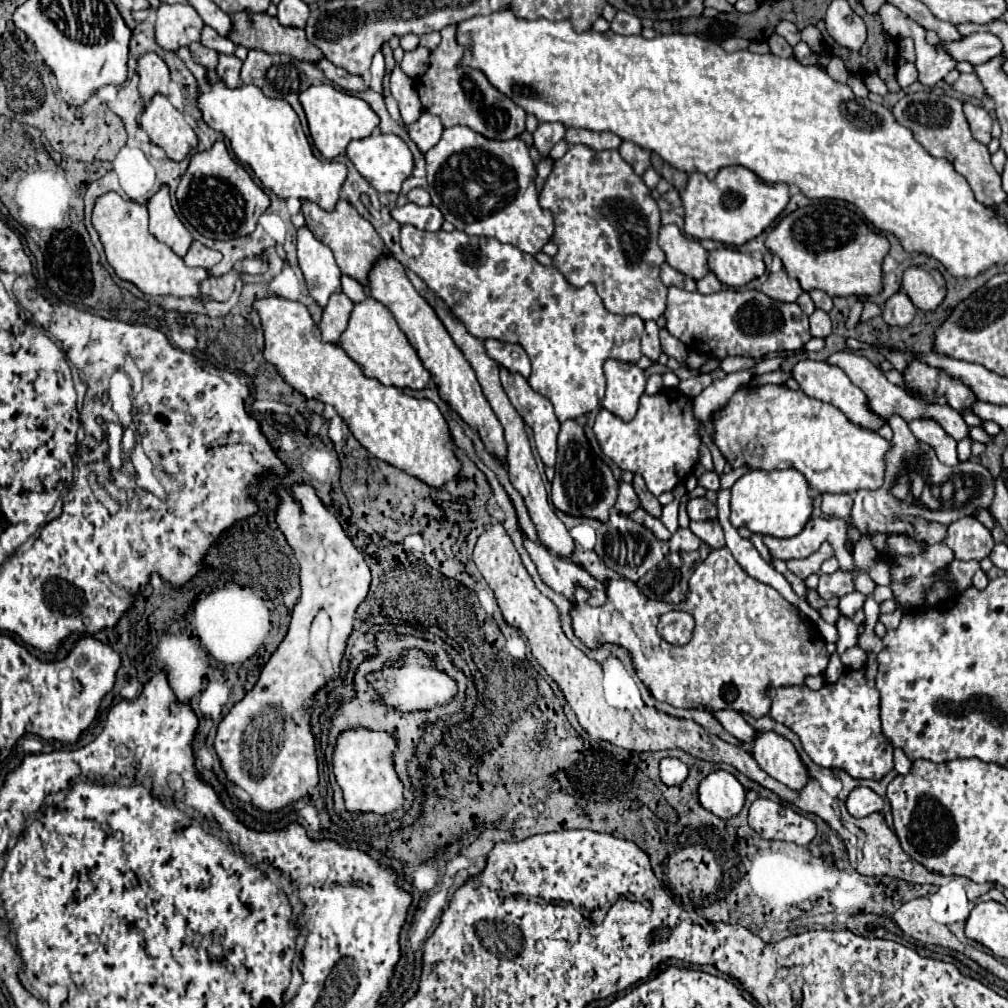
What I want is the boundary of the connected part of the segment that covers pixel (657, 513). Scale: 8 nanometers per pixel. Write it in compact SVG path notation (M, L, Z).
M635 475L635 479L633 479L633 487L635 487L635 491L637 491L639 499L641 499L641 507L643 507L649 515L653 515L653 517L661 517L661 503L657 501L655 495L649 493L649 489L647 489L647 485L645 485L645 481L643 481L641 475Z

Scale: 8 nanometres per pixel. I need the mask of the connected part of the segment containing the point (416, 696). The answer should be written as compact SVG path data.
M407 651L407 661L401 669L393 669L397 673L397 691L389 691L385 687L383 681L379 681L375 675L369 675L369 681L373 683L373 687L379 691L379 695L383 697L383 701L387 701L387 705L393 705L395 709L401 711L415 711L415 709L429 709L429 707L437 707L447 703L453 693L455 693L455 681L449 679L445 673L439 673L431 667L431 657L425 655L417 655L417 651Z

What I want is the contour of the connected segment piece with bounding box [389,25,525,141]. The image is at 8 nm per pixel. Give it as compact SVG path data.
M453 25L445 27L441 31L441 37L443 37L441 45L431 53L431 65L423 77L419 77L413 83L401 71L399 65L395 67L395 71L391 75L389 89L391 89L393 99L399 105L399 113L401 113L405 127L415 123L419 119L421 111L425 109L425 111L437 115L445 127L467 125L475 133L479 133L487 139L495 139L495 141L507 141L507 139L519 137L525 131L525 111L521 107L517 107L507 95L501 95L485 79L485 75L481 75L481 71L473 71L471 67L457 67L463 51L461 51L461 47L457 47L457 41L453 35Z

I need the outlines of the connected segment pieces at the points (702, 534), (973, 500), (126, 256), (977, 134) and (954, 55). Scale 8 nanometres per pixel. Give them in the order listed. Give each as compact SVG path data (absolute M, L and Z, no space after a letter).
M705 519L705 521L691 521L689 529L701 539L705 541L711 549L719 549L725 545L723 539L723 529L719 525L717 519Z
M899 415L889 417L889 427L893 429L893 439L891 449L885 455L883 485L875 491L857 491L853 495L855 505L851 511L851 521L863 535L871 535L875 531L911 531L911 527L903 521L895 521L895 517L901 515L915 515L949 525L961 517L973 515L977 507L991 507L995 479L985 467L973 461L959 463L957 467L943 465L933 447L915 439L907 421Z
M115 191L103 193L95 201L91 223L103 243L107 263L113 267L119 279L133 283L145 295L175 295L175 297L197 297L199 295L199 285L203 279L209 277L209 273L201 267L199 269L185 267L181 257L173 255L169 247L159 243L149 233L147 229L149 211L145 205L139 205L135 201L123 201Z
M965 101L963 111L965 111L965 117L967 117L967 123L971 127L973 137L979 143L987 145L991 141L991 117L989 117L989 113L979 103L973 103L973 101Z
M975 33L975 35L965 37L963 41L955 41L955 43L941 41L941 47L949 53L951 59L969 61L971 65L987 63L989 59L1001 55L1001 51L1003 51L1001 41L989 33Z

